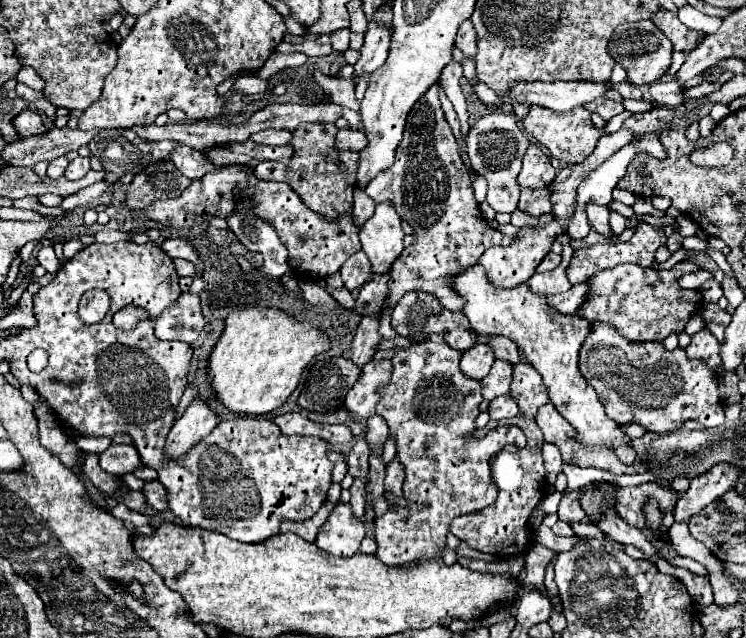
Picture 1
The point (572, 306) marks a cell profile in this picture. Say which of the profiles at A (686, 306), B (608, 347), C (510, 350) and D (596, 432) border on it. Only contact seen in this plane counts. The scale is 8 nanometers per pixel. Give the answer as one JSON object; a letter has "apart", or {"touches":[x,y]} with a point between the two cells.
{"A":{"touches":[585,297]},"B":"apart","C":"apart","D":{"touches":[556,308]}}

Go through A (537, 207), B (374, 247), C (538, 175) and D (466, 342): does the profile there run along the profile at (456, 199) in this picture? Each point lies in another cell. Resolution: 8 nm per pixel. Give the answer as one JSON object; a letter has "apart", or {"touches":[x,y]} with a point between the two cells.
{"A":"apart","B":{"touches":[392,207]},"C":"apart","D":{"touches":[422,291]}}

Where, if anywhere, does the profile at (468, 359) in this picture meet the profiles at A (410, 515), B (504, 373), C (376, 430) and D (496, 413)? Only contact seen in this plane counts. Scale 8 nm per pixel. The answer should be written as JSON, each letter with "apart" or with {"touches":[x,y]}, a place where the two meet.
{"A":{"touches":[463,373]},"B":{"touches":[489,371]},"C":"apart","D":"apart"}

